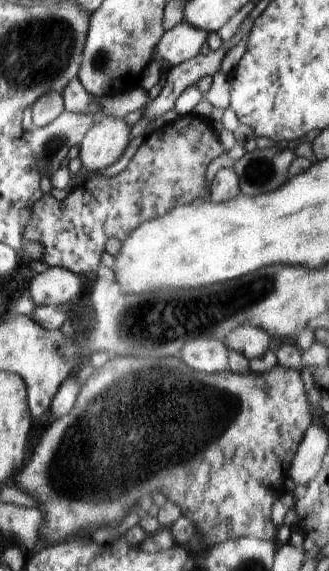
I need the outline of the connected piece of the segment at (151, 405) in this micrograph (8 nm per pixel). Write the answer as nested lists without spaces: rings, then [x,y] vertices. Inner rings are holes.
[[[137,356],[110,357],[105,364],[94,370],[95,372],[81,386],[73,410],[49,426],[49,430],[41,438],[33,458],[29,460],[29,464],[21,470],[21,474],[17,478],[19,486],[27,494],[31,494],[37,502],[41,502],[41,506],[45,508],[45,530],[43,530],[45,543],[65,544],[61,540],[65,540],[65,536],[73,536],[73,532],[77,532],[77,528],[85,528],[85,526],[93,526],[93,524],[101,526],[107,522],[121,523],[130,511],[137,508],[138,502],[143,497],[156,491],[163,493],[171,503],[181,509],[182,515],[196,526],[198,532],[203,533],[205,543],[211,547],[229,539],[237,540],[249,536],[259,540],[276,541],[279,528],[269,518],[269,512],[271,512],[273,502],[287,493],[284,483],[291,478],[291,460],[303,440],[305,431],[312,425],[310,403],[300,372],[293,368],[283,368],[278,364],[265,374],[253,374],[251,371],[245,372],[245,374],[233,374],[229,370],[215,374],[201,374],[201,372],[195,372],[195,370],[187,368],[185,364],[181,364],[179,358],[137,358]],[[105,506],[115,506],[117,514],[113,516],[113,514],[105,512]]]

